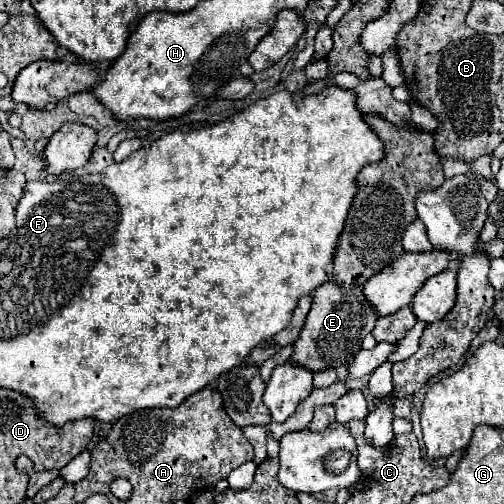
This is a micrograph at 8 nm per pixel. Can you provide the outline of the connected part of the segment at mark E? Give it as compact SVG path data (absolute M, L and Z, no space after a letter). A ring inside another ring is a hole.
M333 276L323 282L313 292L313 306L307 314L305 326L295 342L295 352L291 362L307 366L311 372L319 372L325 368L339 368L355 358L361 350L363 338L373 330L375 322L379 320L373 304L365 298L361 286L339 286Z

